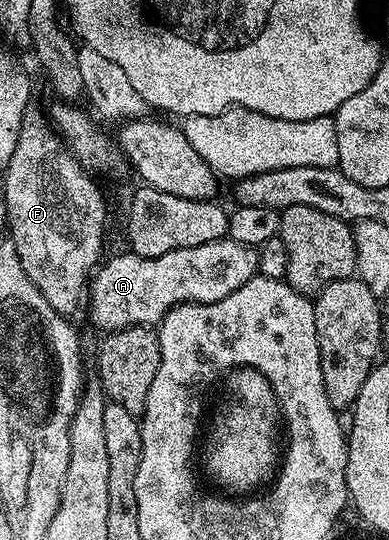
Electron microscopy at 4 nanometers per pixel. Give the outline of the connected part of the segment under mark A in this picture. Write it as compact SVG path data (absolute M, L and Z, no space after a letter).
M227 235L199 247L167 251L167 255L158 257L124 252L109 262L106 260L92 274L87 289L89 317L101 331L130 329L132 325L156 326L176 305L202 305L227 299L231 291L239 291L243 283L259 273L258 250L251 245L235 243Z

